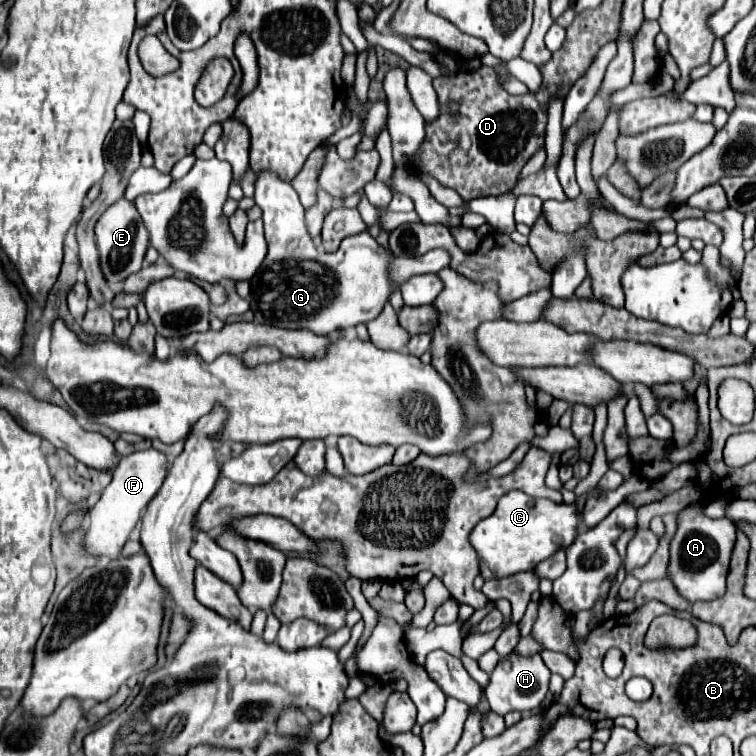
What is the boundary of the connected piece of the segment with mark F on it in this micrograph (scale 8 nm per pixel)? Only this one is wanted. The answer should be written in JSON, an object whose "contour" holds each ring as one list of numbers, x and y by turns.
{"contour":[[145,449,145,451,131,453,127,457,121,457,117,467,113,469,111,483,105,487,105,491,101,493,101,499,93,505,93,509,89,509,89,531,85,537,85,549,91,555,117,559,125,541,135,529,137,521,145,513,149,501,155,497,155,493,163,485,167,475,165,463,167,463,165,455,155,449]]}

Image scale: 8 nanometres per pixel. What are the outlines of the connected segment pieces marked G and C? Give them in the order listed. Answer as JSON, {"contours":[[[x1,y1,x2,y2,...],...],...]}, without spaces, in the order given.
{"contours":[[[263,169,263,173,257,173,253,199,263,209,263,223,265,223,265,237,269,243,269,253,253,277,251,311,265,325,269,323,269,325,287,327,287,329,309,329,319,335,339,333,341,329,355,327,359,323,367,323,375,319,383,311,393,289,399,287,407,277,417,275,417,273,437,273,449,265,449,253,443,249,433,249,421,257,395,257,385,247,381,247,369,235,369,231,347,237,335,253,317,251,311,245,309,235,305,237,295,235,295,225,305,225,305,209,299,203,295,189,283,179,275,177,275,173,267,173,267,169]],[[511,491,499,499,497,509,487,519,475,525,469,535,469,543,479,557,481,577,485,581,501,579,529,571,537,563,549,559,557,549,569,547,581,523,583,519,575,513,575,505,553,503,549,499,535,499,521,491]]]}

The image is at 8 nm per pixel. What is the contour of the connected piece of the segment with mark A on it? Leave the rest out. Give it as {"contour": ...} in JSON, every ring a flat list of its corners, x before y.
{"contour":[[691,503,677,513,677,531,671,541,669,579,677,591,689,601,713,601,725,593,725,577,731,551,735,545,737,527,727,517,711,519,703,513,703,503]]}

